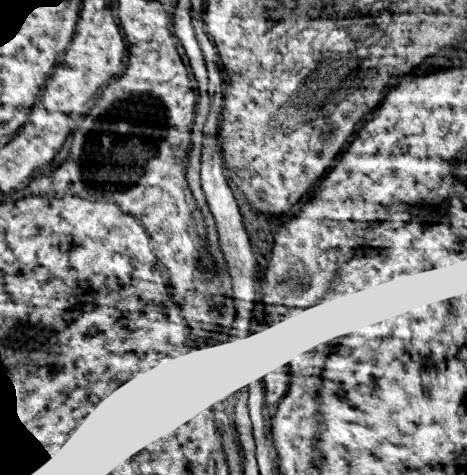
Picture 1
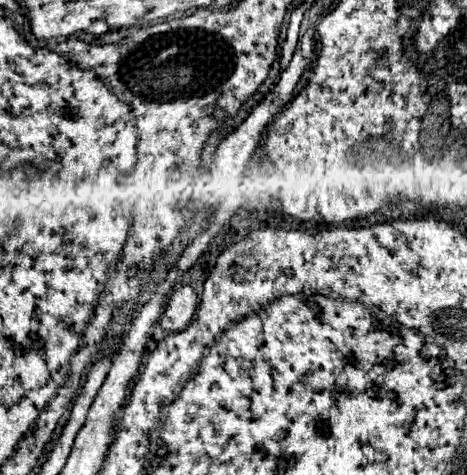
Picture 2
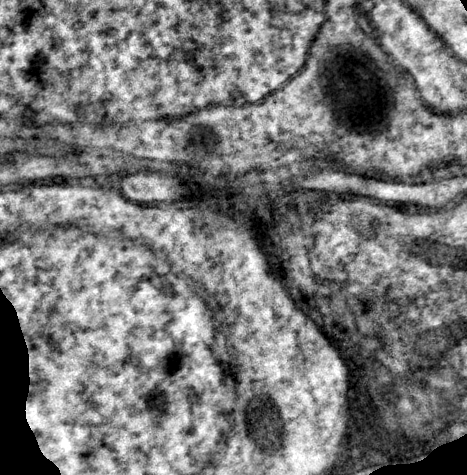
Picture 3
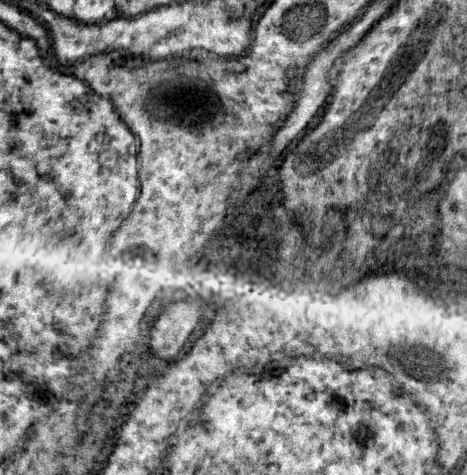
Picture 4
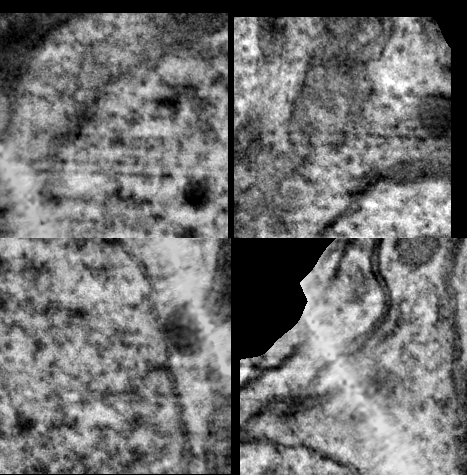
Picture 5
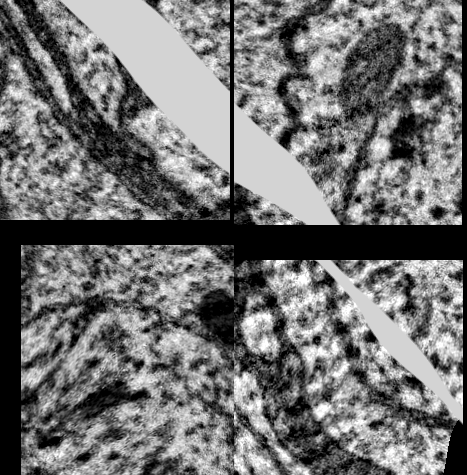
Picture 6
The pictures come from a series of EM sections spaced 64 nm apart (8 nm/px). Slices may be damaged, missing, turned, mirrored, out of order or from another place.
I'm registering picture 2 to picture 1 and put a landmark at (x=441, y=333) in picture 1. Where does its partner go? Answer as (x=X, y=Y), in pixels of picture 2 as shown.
(x=326, y=373)

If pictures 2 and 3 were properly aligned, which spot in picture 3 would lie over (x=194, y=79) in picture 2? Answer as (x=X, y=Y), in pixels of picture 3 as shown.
(x=348, y=108)

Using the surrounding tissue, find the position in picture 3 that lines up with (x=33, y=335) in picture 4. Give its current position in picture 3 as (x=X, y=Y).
(x=88, y=79)

